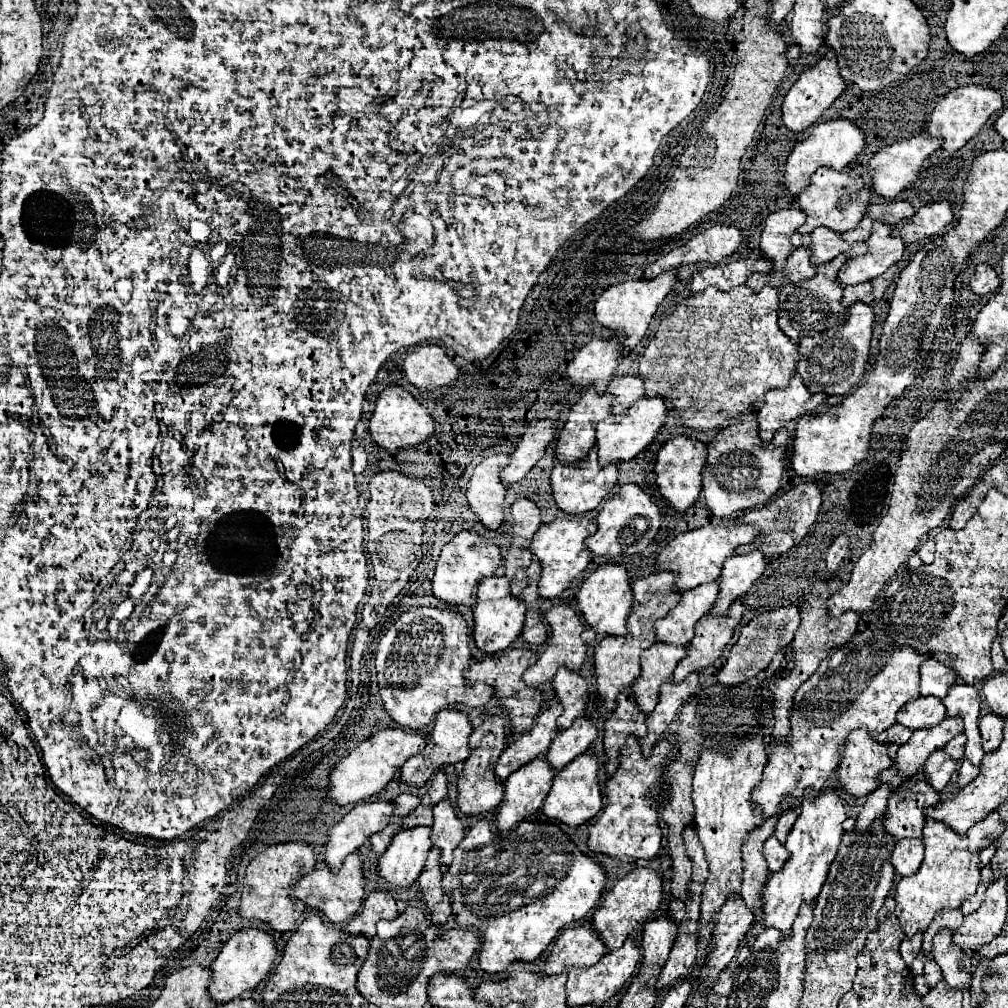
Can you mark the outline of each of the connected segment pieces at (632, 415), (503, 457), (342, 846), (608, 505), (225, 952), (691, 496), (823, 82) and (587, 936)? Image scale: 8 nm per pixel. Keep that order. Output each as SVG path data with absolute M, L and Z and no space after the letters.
M642 397L628 409L628 413L608 415L596 427L598 463L608 465L608 463L616 463L616 461L634 459L642 449L646 449L654 441L660 427L664 425L666 413L668 413L668 407L666 407L666 401L662 397Z
M498 453L490 455L484 461L480 461L472 473L466 499L476 511L478 517L484 517L484 525L488 529L498 529L504 521L504 497L506 497L506 485L500 479L502 467L510 463L510 455Z
M372 801L372 803L358 803L350 813L346 813L340 823L336 823L326 843L326 865L338 871L344 859L362 847L370 835L382 831L392 821L394 805L392 801Z
M626 483L620 487L618 495L612 495L600 509L596 523L598 531L586 539L586 547L594 555L632 555L640 553L648 547L648 543L656 537L660 529L662 515L656 503L634 483Z
M242 929L236 931L222 947L220 955L216 957L216 961L210 965L214 979L210 981L210 995L218 1001L218 1003L226 1003L230 999L240 997L244 991L254 989L260 981L264 981L264 977L270 973L270 969L274 967L276 961L276 941L270 933L260 931L260 929Z
M678 435L668 439L658 455L656 455L656 483L660 493L664 495L664 499L678 511L686 511L700 495L702 489L702 467L706 463L706 443L686 437L686 435Z
M822 59L822 61L818 61L814 67L806 69L798 77L798 81L790 87L790 91L786 93L784 103L782 103L782 121L784 121L784 125L790 131L804 131L816 119L820 119L820 115L838 99L838 95L844 89L846 89L846 83L840 77L836 59Z
M584 923L578 927L564 929L556 939L552 953L546 961L544 975L554 975L566 971L566 967L590 967L600 961L600 957L608 951L592 923Z

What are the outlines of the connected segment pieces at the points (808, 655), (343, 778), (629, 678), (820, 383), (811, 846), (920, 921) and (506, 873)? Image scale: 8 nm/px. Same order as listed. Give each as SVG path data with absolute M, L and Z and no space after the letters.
M816 583L808 601L800 607L800 617L802 623L794 635L794 641L782 649L782 653L776 653L770 665L764 669L766 673L766 683L774 699L774 741L786 741L790 735L790 711L794 709L794 693L798 687L818 669L818 663L838 645L846 643L854 633L858 625L858 613L844 613L844 619L830 619L826 615L826 597L834 591L838 591L844 583Z
M382 729L374 737L362 741L352 753L348 753L338 767L330 773L330 785L334 785L334 793L330 797L340 803L356 803L364 801L370 795L380 793L390 779L400 771L400 767L416 753L420 753L426 747L426 735L404 731L404 729Z
M656 571L648 577L636 579L632 583L634 591L634 609L628 617L628 633L622 637L606 637L596 645L594 651L594 665L596 665L596 683L598 683L598 693L604 697L606 708L614 711L617 705L618 693L624 687L630 687L638 675L640 675L640 653L656 641L656 629L654 623L668 615L670 609L674 609L680 601L680 591L674 589L676 583L676 573L672 571Z
M858 301L846 309L848 317L838 329L828 329L824 333L816 333L798 341L800 345L800 361L798 361L798 375L806 381L806 387L812 393L828 393L828 395L846 395L850 393L860 379L864 377L872 331L874 331L874 311L870 305Z
M824 789L816 797L810 797L808 793L802 799L802 813L798 815L788 839L786 839L786 849L790 851L790 859L786 865L770 875L766 887L764 887L764 925L766 927L776 927L784 935L790 933L790 927L796 919L796 913L800 909L800 903L812 903L818 893L822 883L826 881L826 873L830 869L830 863L834 861L844 829L842 823L846 819L846 809L844 801L838 793L838 789Z
M926 817L924 837L922 843L926 845L924 861L918 873L910 877L902 877L896 885L896 917L906 933L906 937L914 937L918 931L926 931L934 915L942 909L958 909L968 895L976 893L980 883L980 869L978 869L978 853L976 859L968 851L966 837L954 833L948 825Z
M478 819L458 849L454 849L454 861L444 873L442 887L452 901L458 925L480 931L480 967L486 973L502 973L514 961L534 961L564 927L584 919L602 897L606 881L608 875L602 865L582 853L558 823L522 821L506 833L496 833L488 819Z

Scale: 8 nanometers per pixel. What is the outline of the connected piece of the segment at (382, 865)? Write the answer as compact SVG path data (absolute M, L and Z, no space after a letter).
M412 827L402 829L386 849L386 853L378 861L380 877L384 877L392 885L408 887L418 881L428 851L432 847L430 841L432 827Z

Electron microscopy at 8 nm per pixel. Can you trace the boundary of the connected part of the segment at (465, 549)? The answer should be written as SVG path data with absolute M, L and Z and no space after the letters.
M466 521L464 531L456 533L454 539L442 547L440 559L436 563L436 573L434 573L434 579L432 579L432 583L434 583L432 593L438 599L442 599L442 601L446 601L450 605L468 605L468 607L474 607L476 603L468 603L468 599L470 597L476 599L480 581L484 577L494 575L496 569L502 563L502 547L492 545L486 537L476 533L470 523L474 523L474 521Z

